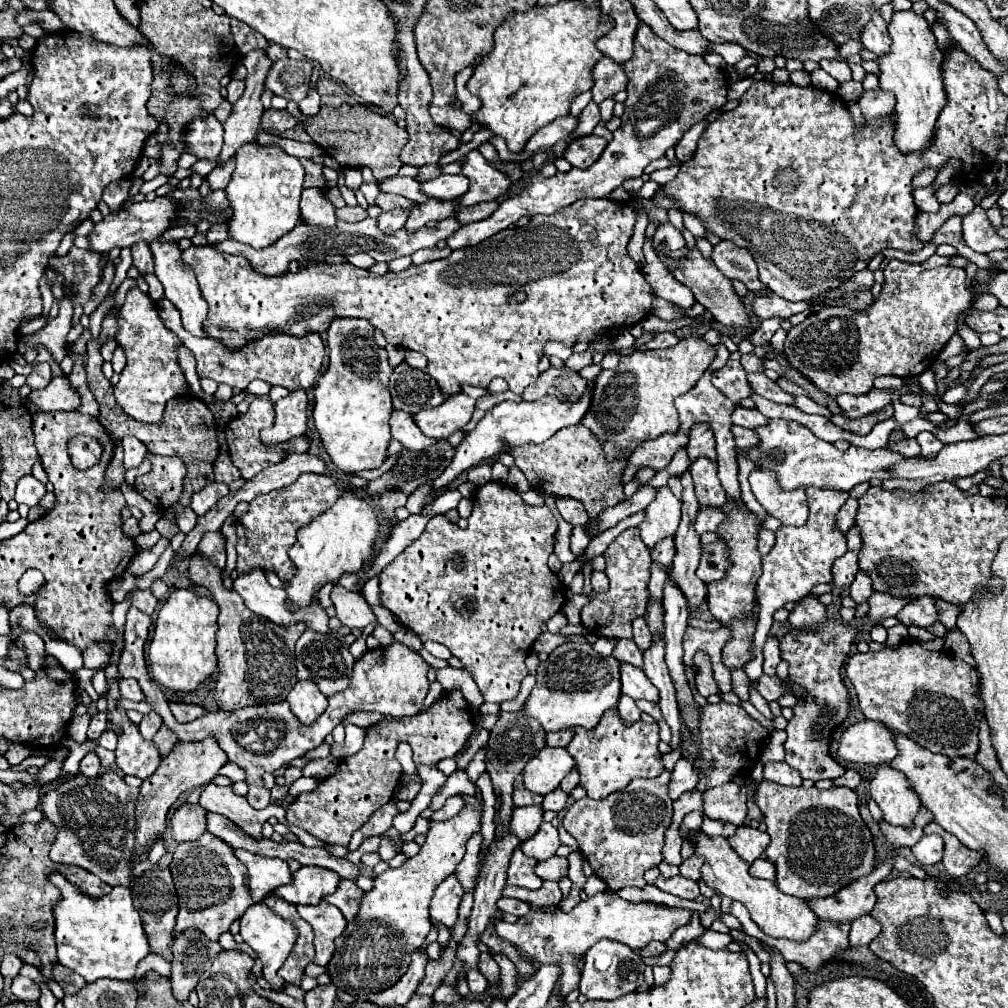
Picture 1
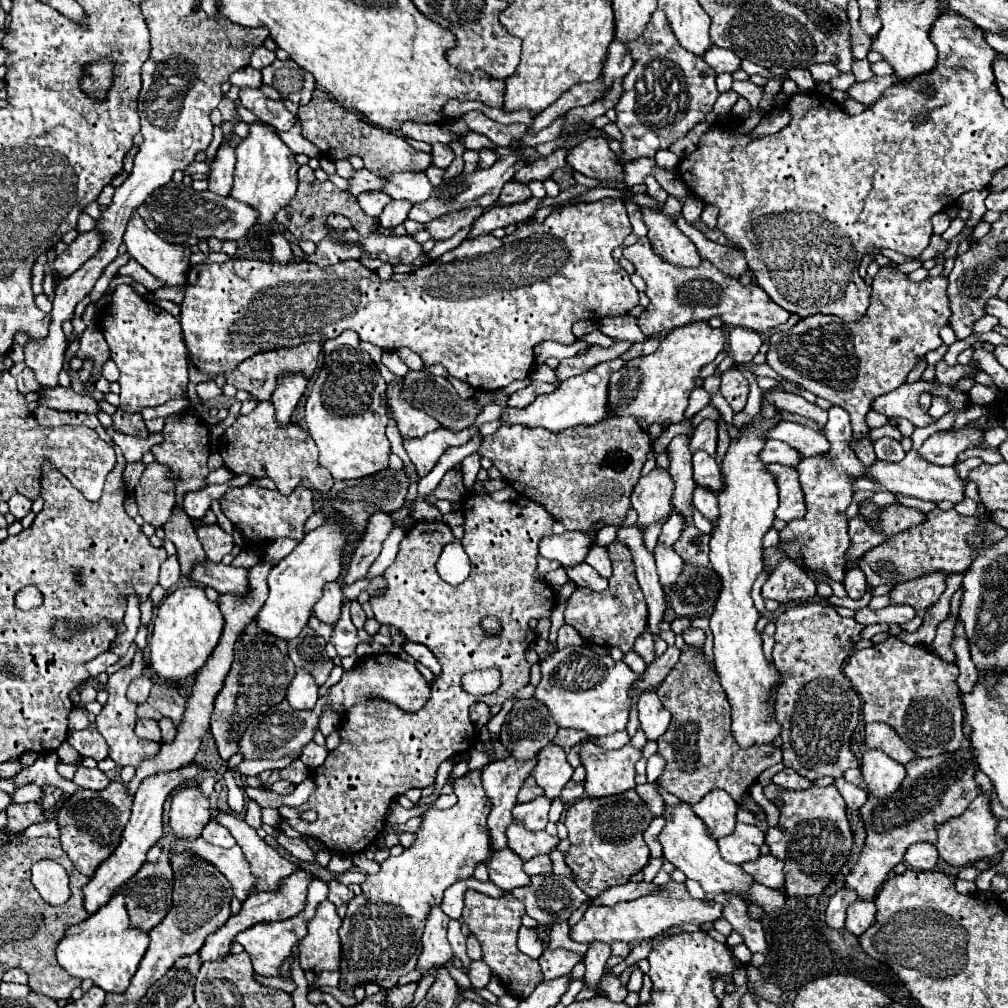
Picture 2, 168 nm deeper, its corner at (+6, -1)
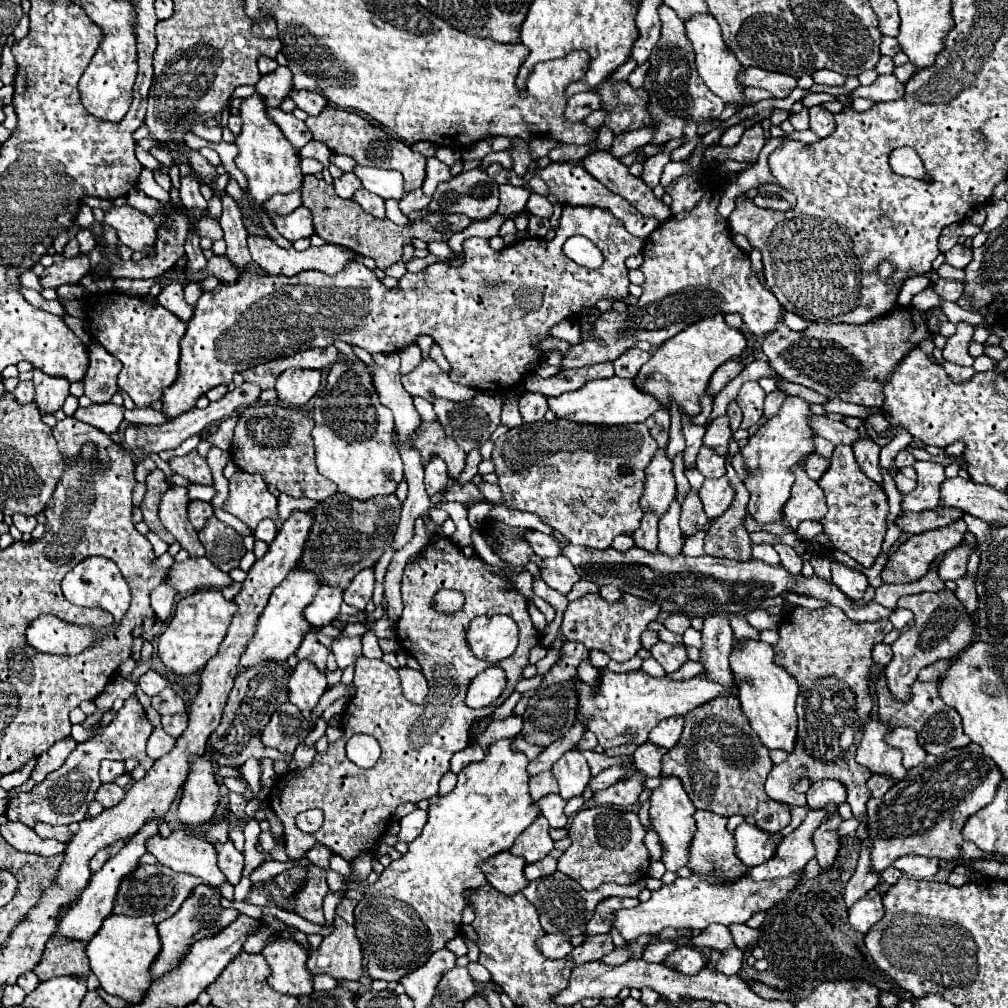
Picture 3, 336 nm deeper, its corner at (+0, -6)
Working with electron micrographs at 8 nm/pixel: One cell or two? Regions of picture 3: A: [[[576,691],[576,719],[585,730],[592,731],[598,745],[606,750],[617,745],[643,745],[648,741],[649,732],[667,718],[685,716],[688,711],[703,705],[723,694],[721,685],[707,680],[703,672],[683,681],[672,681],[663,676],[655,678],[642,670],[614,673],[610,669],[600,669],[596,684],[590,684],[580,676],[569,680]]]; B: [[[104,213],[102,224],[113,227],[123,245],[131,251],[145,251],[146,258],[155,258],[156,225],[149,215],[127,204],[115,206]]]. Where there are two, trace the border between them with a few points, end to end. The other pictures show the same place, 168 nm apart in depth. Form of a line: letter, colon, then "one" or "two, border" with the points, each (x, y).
A: one
B: one

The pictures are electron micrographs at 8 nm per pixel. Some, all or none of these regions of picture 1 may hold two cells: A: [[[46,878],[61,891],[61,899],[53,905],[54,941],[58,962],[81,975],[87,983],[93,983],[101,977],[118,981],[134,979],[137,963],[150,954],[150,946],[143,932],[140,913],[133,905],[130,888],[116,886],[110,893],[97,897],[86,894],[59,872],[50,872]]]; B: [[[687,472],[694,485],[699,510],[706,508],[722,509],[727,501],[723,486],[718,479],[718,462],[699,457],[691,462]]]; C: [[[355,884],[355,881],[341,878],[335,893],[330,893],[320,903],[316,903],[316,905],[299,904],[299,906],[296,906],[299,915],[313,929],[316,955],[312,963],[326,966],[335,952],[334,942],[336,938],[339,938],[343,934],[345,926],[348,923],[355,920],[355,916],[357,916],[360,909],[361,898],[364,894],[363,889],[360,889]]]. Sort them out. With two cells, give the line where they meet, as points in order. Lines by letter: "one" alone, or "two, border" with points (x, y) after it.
A: one
B: one
C: two, border (324, 900), (332, 904), (348, 922)

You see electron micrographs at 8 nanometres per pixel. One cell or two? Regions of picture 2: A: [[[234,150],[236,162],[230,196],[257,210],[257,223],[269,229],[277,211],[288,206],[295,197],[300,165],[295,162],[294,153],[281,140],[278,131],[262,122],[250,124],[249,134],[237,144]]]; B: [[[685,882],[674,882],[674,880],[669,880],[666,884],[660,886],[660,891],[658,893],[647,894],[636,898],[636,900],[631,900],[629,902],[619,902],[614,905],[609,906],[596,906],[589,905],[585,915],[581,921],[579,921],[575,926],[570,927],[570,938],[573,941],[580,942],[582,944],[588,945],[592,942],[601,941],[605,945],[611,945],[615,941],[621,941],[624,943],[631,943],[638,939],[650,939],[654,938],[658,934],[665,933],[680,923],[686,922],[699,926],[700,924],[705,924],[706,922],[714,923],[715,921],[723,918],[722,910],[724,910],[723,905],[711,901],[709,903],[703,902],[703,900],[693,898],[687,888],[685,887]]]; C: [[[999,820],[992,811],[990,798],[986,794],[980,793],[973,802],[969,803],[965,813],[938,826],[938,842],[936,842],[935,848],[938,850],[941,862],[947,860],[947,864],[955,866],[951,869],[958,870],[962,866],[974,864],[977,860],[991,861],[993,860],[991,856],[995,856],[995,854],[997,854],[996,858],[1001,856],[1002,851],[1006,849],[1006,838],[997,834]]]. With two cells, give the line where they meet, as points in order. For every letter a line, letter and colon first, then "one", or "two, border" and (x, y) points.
A: one
B: one
C: one

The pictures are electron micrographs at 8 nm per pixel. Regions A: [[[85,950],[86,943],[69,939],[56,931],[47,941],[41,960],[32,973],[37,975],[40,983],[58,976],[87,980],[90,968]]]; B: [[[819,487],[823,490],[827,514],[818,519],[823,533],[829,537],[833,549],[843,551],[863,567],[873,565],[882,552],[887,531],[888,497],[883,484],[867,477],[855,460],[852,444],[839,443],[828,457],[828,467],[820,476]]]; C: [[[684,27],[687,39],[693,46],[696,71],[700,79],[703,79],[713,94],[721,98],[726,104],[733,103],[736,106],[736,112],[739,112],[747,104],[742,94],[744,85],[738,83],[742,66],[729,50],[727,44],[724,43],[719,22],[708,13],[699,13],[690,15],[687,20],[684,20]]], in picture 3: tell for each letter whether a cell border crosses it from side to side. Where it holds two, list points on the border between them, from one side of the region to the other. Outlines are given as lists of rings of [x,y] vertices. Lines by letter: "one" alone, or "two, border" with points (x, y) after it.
A: one
B: one
C: one

